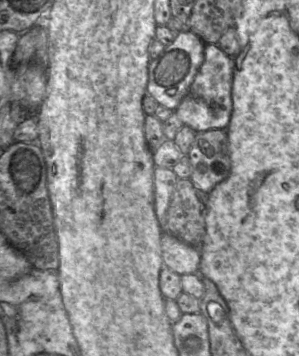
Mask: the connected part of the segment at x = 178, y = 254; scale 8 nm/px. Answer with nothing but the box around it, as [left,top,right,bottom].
[160,232,201,275]

